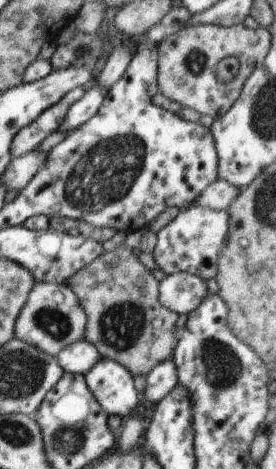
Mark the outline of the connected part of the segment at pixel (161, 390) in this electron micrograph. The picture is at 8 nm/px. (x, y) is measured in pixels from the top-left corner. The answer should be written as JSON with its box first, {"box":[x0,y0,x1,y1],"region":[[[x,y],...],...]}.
{"box":[144,357,178,403],"region":[[[172,357],[161,361],[147,376],[144,395],[148,401],[158,403],[178,385],[177,371]]]}

